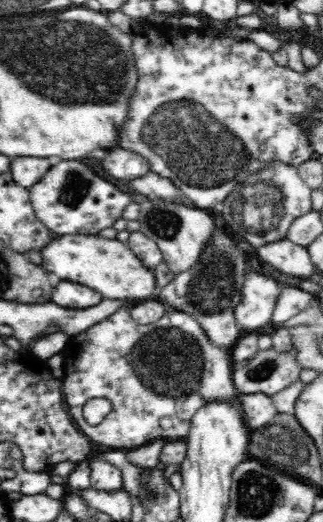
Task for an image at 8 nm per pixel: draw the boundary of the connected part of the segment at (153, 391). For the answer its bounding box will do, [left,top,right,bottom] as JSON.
[61,308,241,449]

